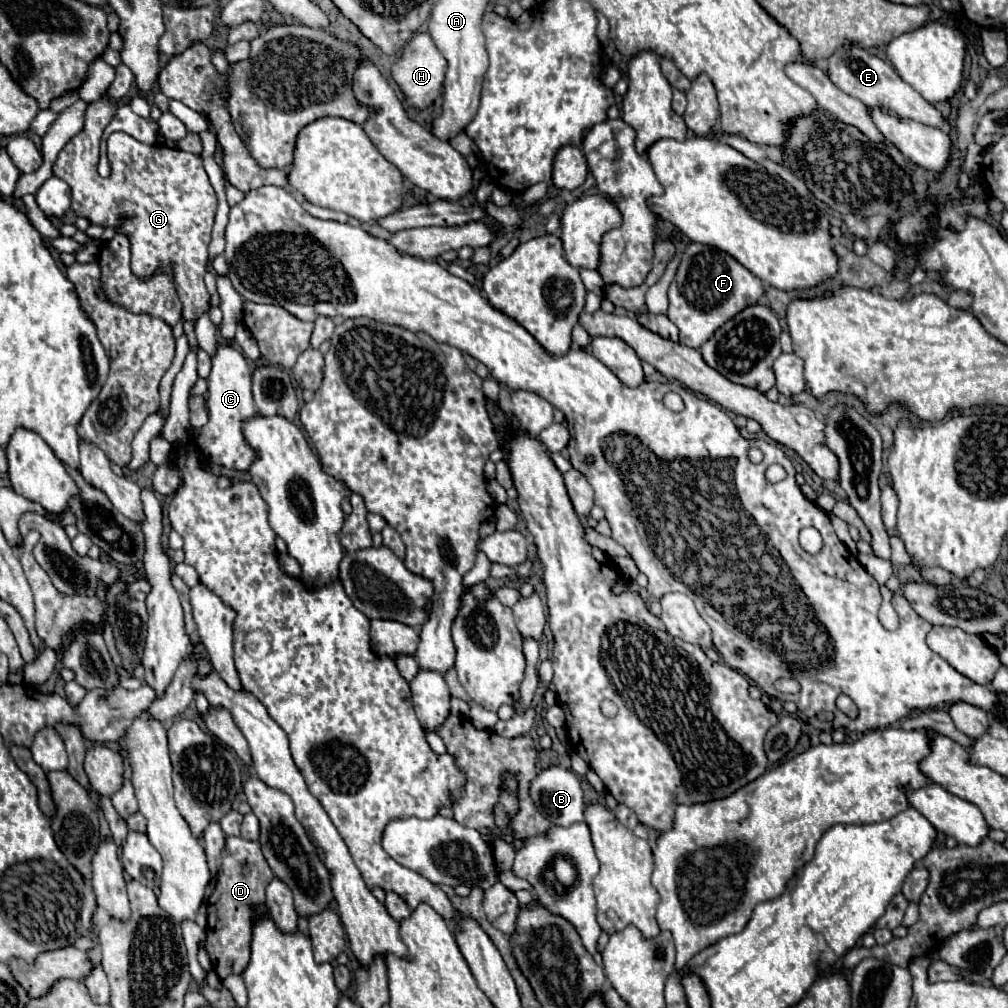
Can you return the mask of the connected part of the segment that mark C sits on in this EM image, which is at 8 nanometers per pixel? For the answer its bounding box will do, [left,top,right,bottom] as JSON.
[196,345,256,469]

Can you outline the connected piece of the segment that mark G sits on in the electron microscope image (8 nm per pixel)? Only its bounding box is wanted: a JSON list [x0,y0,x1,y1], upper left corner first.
[54,95,218,447]

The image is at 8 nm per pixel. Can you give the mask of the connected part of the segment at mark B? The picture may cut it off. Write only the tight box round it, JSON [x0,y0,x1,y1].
[530,765,584,827]

